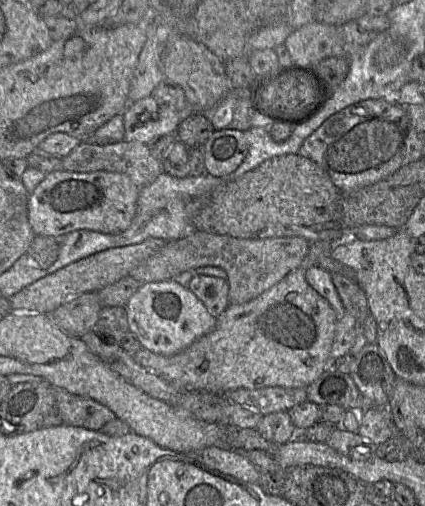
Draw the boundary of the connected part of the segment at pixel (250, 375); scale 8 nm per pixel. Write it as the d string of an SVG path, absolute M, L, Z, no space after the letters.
M299 266L251 301L228 305L216 317L216 325L211 332L201 336L178 354L163 356L141 348L132 356L138 364L178 390L207 391L224 395L236 389L306 388L330 365L330 352L338 319L327 300L307 283L305 274L306 270Z

